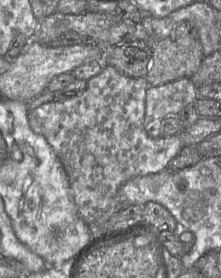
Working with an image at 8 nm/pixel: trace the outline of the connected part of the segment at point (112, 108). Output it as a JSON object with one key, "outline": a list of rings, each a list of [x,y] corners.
{"outline":[[[103,64],[101,73],[87,81],[85,91],[75,97],[52,101],[28,113],[30,128],[43,135],[60,159],[70,182],[73,201],[79,217],[92,224],[102,215],[127,181],[140,176],[159,173],[183,147],[181,133],[169,137],[150,137],[144,130],[146,91],[150,84],[145,77],[132,78],[111,65]]]}

